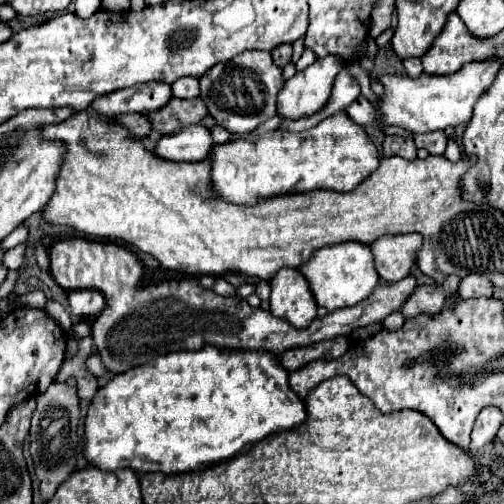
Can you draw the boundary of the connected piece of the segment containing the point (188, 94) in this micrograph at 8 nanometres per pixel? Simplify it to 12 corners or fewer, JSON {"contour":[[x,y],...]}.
{"contour":[[179,78],[171,84],[173,96],[197,98],[199,80]]}

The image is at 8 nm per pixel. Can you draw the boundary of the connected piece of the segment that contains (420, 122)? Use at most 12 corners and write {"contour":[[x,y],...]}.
{"contour":[[501,58],[451,76],[383,76],[385,124],[413,134],[469,122]]}

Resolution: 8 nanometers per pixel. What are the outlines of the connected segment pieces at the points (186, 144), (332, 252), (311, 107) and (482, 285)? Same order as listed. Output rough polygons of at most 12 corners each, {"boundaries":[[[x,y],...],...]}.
{"boundaries":[[[193,124],[163,136],[153,152],[171,162],[201,162],[215,142]],[[325,246],[299,270],[317,304],[363,302],[381,280],[371,248]],[[317,58],[289,78],[279,114],[291,120],[325,106],[343,60]],[[469,274],[459,286],[461,298],[491,298],[493,284]]]}

